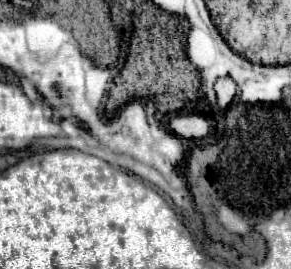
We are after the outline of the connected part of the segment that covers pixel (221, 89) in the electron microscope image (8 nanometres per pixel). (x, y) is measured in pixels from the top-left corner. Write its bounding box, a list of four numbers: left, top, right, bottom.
[215,76,235,108]

